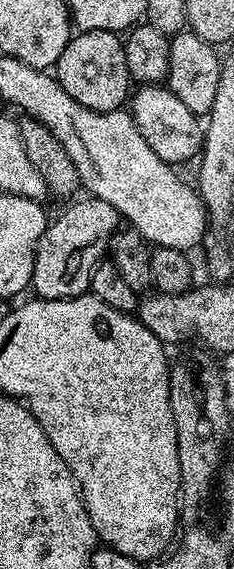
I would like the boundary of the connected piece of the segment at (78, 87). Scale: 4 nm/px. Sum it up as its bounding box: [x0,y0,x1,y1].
[56,31,132,113]

